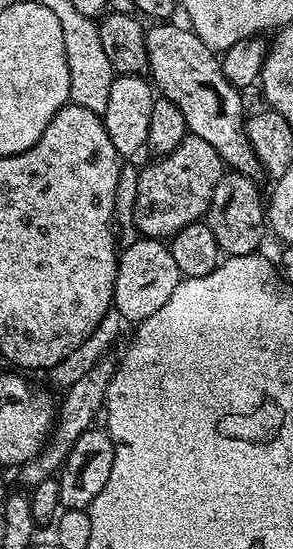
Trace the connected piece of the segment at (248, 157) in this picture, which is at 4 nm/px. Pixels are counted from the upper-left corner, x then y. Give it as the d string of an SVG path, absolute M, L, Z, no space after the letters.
M158 21L153 26L146 33L146 65L161 98L172 101L184 113L187 132L208 141L229 170L257 176L258 158L246 136L247 116L242 115L243 92L229 83L215 51L204 45L189 26L177 27L174 21Z

